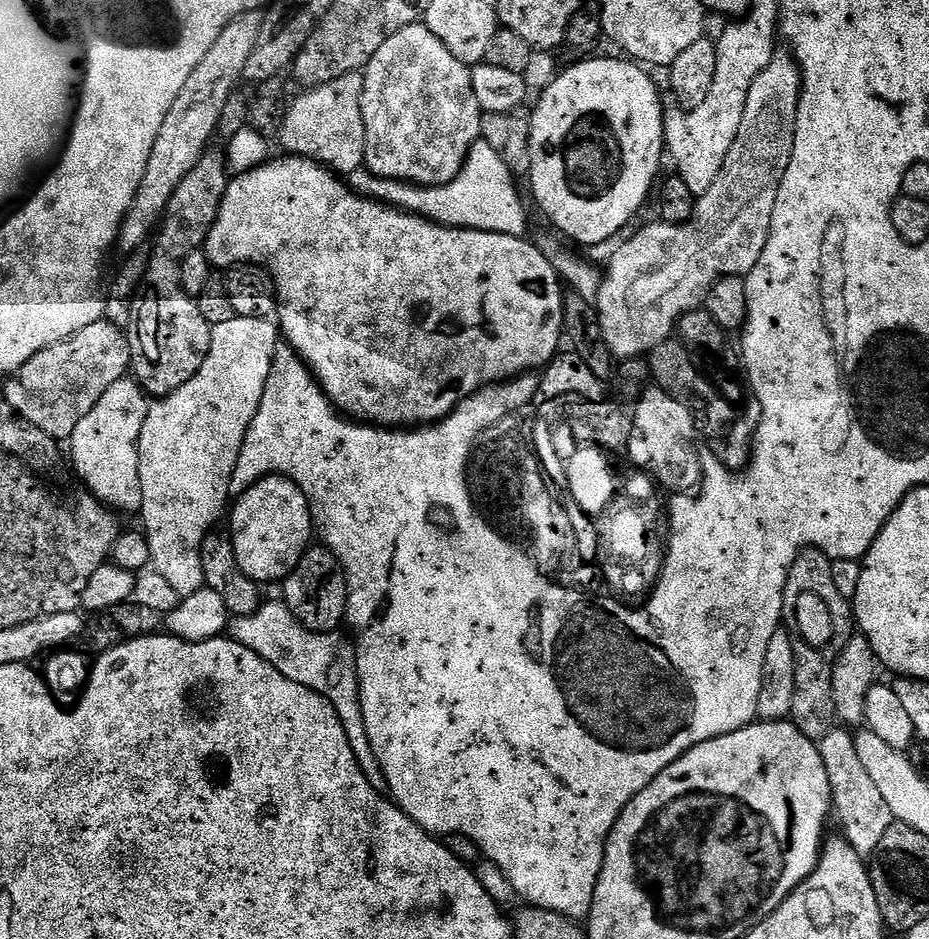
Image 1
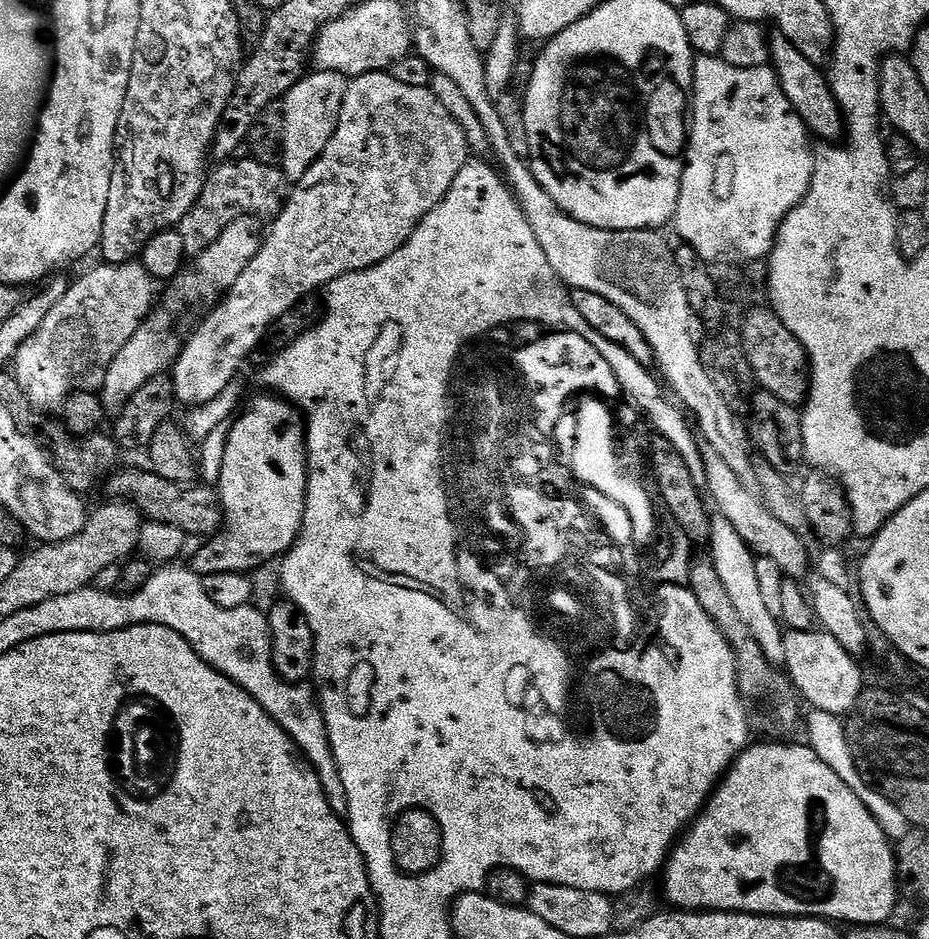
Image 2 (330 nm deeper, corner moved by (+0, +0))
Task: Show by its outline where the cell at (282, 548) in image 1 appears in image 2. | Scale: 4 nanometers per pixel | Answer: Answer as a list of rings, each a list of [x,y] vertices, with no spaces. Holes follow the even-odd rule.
[[[264,394],[249,406],[245,416],[239,416],[228,430],[218,485],[224,523],[207,541],[208,548],[190,561],[197,574],[252,574],[255,568],[271,560],[279,561],[287,554],[296,545],[304,525],[304,509],[308,507],[308,437],[303,415],[287,400]]]

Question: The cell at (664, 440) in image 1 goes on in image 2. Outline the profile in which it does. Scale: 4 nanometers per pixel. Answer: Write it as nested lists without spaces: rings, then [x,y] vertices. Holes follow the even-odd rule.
[[[719,514],[711,517],[707,547],[712,548],[711,564],[722,580],[723,589],[726,590],[727,597],[730,598],[740,623],[747,627],[753,640],[758,642],[758,646],[762,648],[762,654],[772,665],[783,665],[785,631],[782,629],[777,613],[766,610],[766,602],[762,602],[762,590],[758,587],[758,574],[754,570],[757,557],[752,549],[738,534],[738,530],[734,530],[732,523]]]

